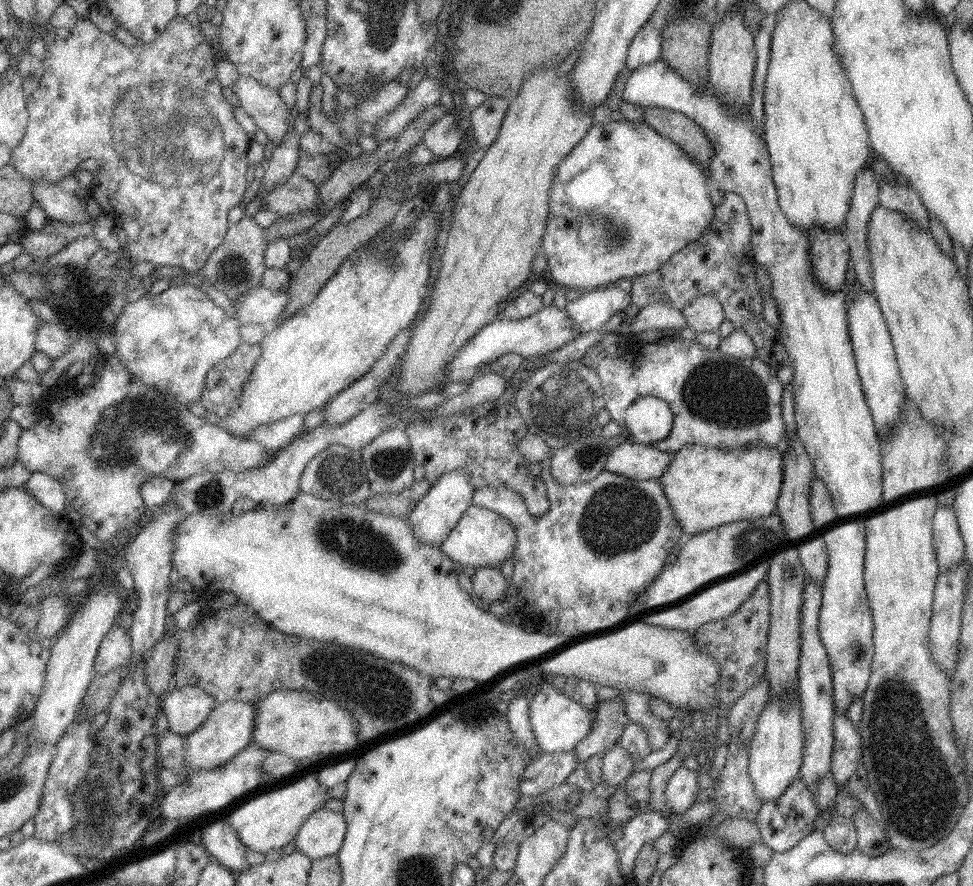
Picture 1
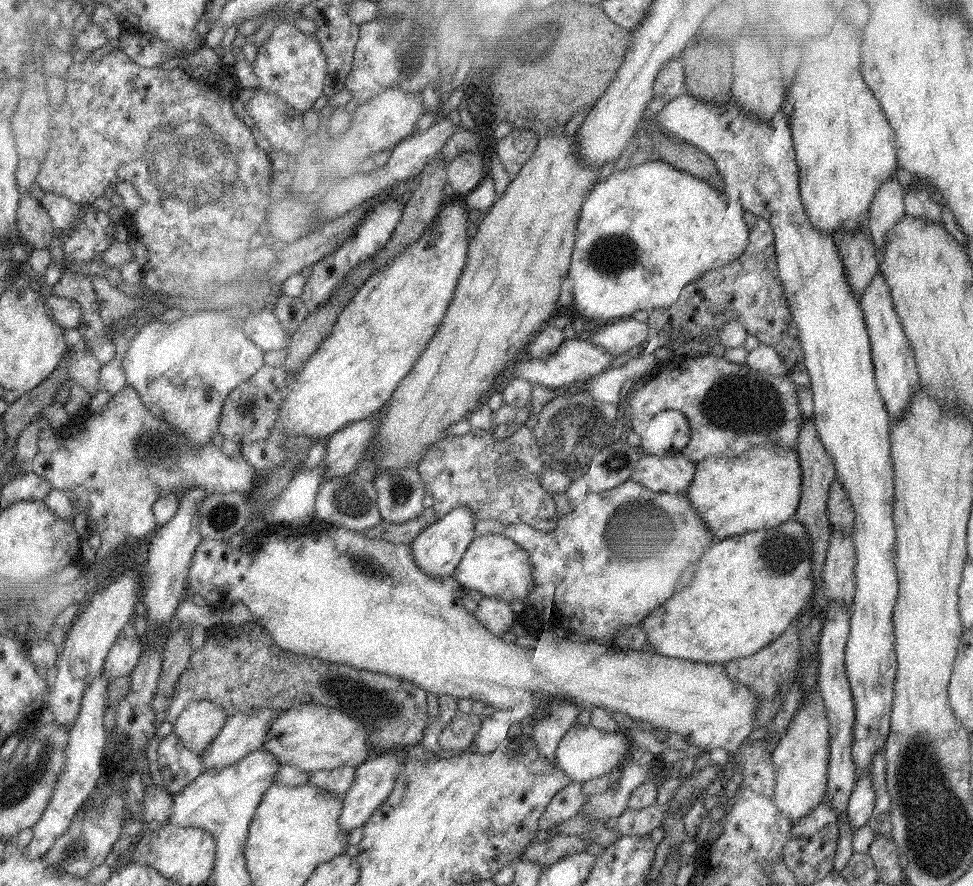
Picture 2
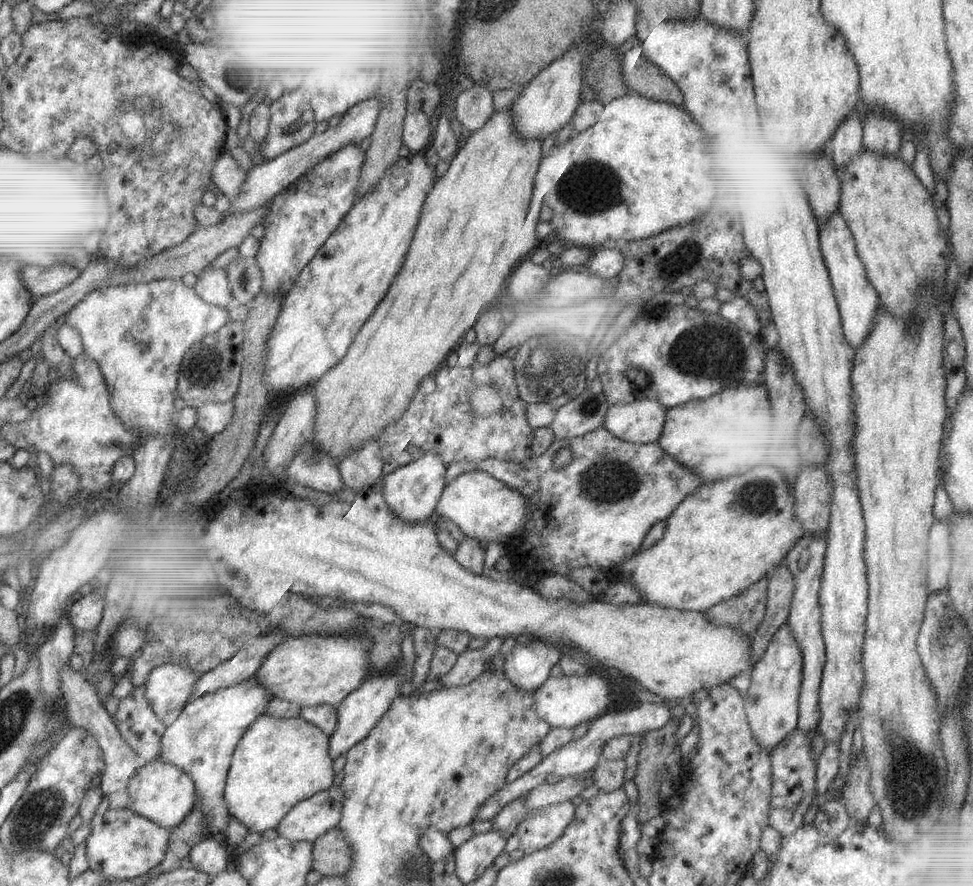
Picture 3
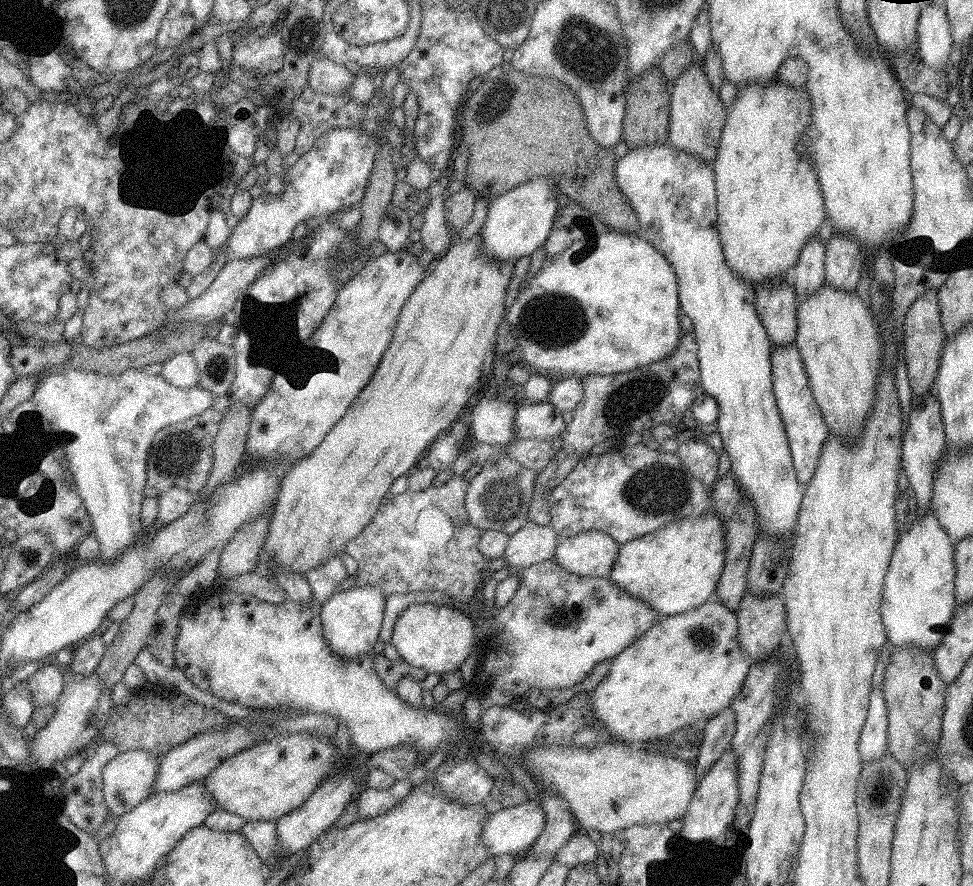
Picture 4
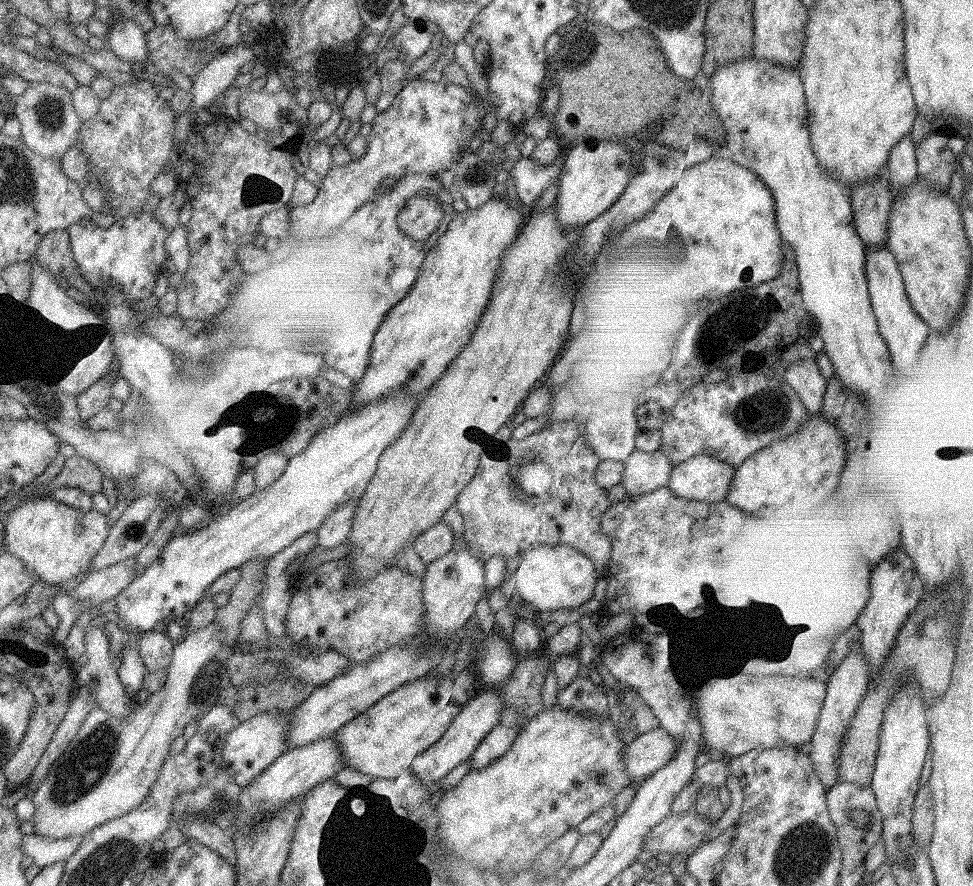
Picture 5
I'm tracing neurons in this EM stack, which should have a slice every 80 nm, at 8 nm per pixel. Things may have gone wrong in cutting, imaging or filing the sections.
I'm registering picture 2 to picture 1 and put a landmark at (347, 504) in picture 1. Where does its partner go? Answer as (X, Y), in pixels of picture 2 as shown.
(358, 526)

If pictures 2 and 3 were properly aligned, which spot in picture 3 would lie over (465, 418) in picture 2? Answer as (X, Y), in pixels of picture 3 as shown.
(424, 377)

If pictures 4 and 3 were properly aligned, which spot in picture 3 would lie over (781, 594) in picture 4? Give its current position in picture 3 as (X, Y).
(834, 448)

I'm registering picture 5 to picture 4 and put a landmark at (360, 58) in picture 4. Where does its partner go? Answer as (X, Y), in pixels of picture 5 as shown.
(437, 15)

